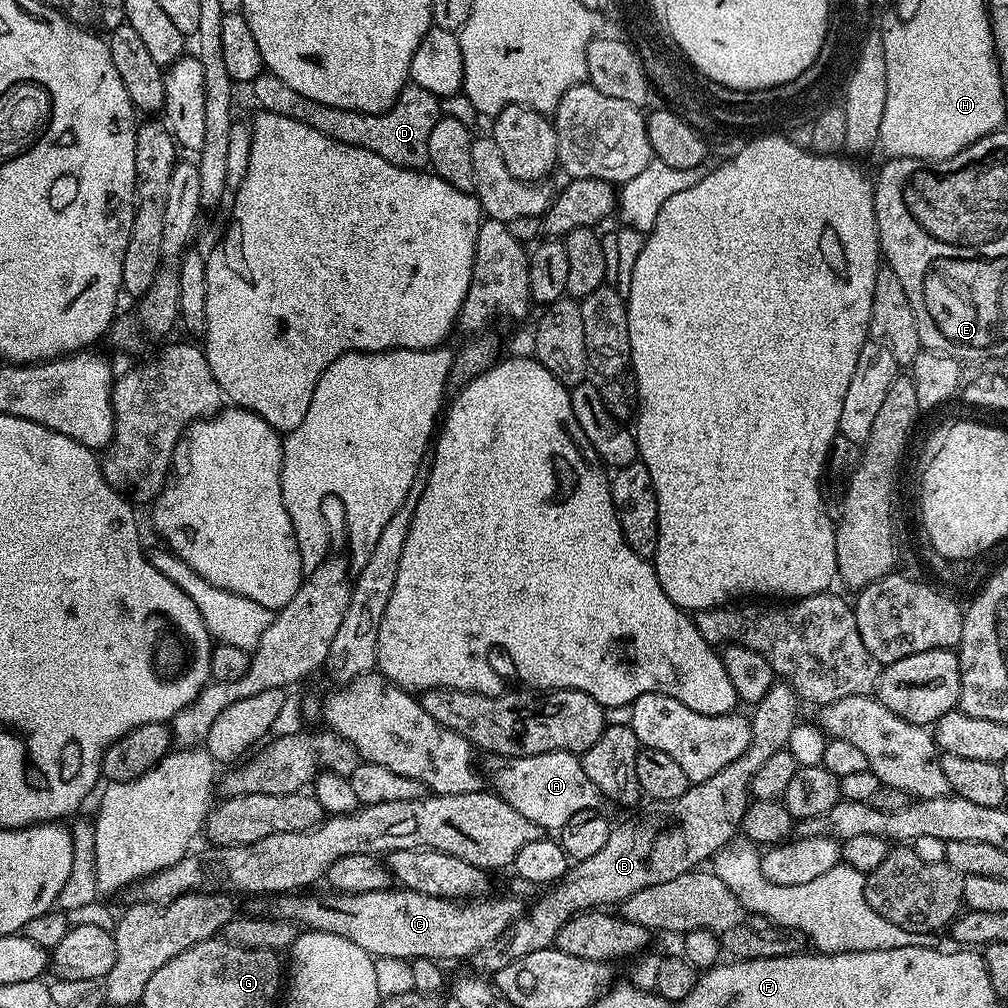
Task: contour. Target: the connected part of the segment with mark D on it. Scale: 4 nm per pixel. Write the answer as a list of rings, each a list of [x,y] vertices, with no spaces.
[[[267,70],[261,72],[257,80],[252,81],[250,91],[256,99],[257,109],[282,114],[282,118],[294,118],[294,122],[302,122],[302,126],[310,126],[310,130],[326,134],[326,138],[370,150],[378,158],[386,158],[386,162],[399,168],[424,170],[429,167],[430,130],[434,130],[442,113],[438,97],[422,86],[411,82],[405,84],[394,106],[384,112],[355,112],[314,102],[314,98],[298,94],[298,90],[286,86],[282,78]]]

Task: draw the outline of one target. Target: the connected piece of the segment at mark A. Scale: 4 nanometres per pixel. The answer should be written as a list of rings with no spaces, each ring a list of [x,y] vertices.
[[[547,752],[533,756],[510,756],[489,759],[488,772],[492,775],[491,787],[518,814],[530,818],[540,829],[559,830],[578,810],[599,809],[600,791],[586,778],[580,756],[574,752]]]

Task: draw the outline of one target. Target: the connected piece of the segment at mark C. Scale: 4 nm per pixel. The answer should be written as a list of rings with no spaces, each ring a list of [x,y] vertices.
[[[393,886],[366,894],[276,894],[266,909],[269,917],[288,920],[313,932],[338,934],[350,938],[354,946],[362,946],[374,958],[398,958],[409,962],[430,958],[437,962],[464,960],[475,957],[490,942],[503,934],[519,916],[524,915],[526,904],[512,896],[497,900],[480,898],[475,902],[443,900],[441,896],[418,894],[409,888]]]

